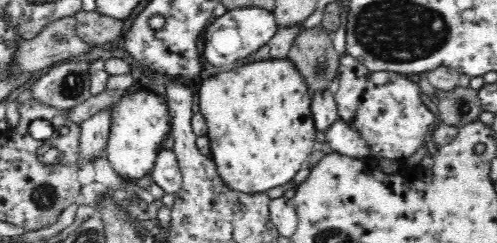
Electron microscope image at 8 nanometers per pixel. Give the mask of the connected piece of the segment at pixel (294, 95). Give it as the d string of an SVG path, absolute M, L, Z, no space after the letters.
M268 59L268 61L258 61L258 65L250 65L248 67L240 67L240 69L234 69L230 73L222 73L222 77L218 74L218 77L208 77L208 79L202 80L202 87L200 87L200 93L198 95L199 112L205 117L207 127L207 136L210 140L210 156L215 165L215 171L219 173L221 181L226 184L226 187L232 189L232 191L238 191L240 193L247 193L247 195L254 195L254 193L264 193L274 189L274 187L280 187L284 183L288 183L294 180L300 170L304 168L304 161L308 159L313 149L317 148L317 142L315 141L315 124L311 114L311 93L308 91L303 77L299 75L299 71L289 62L287 59Z

